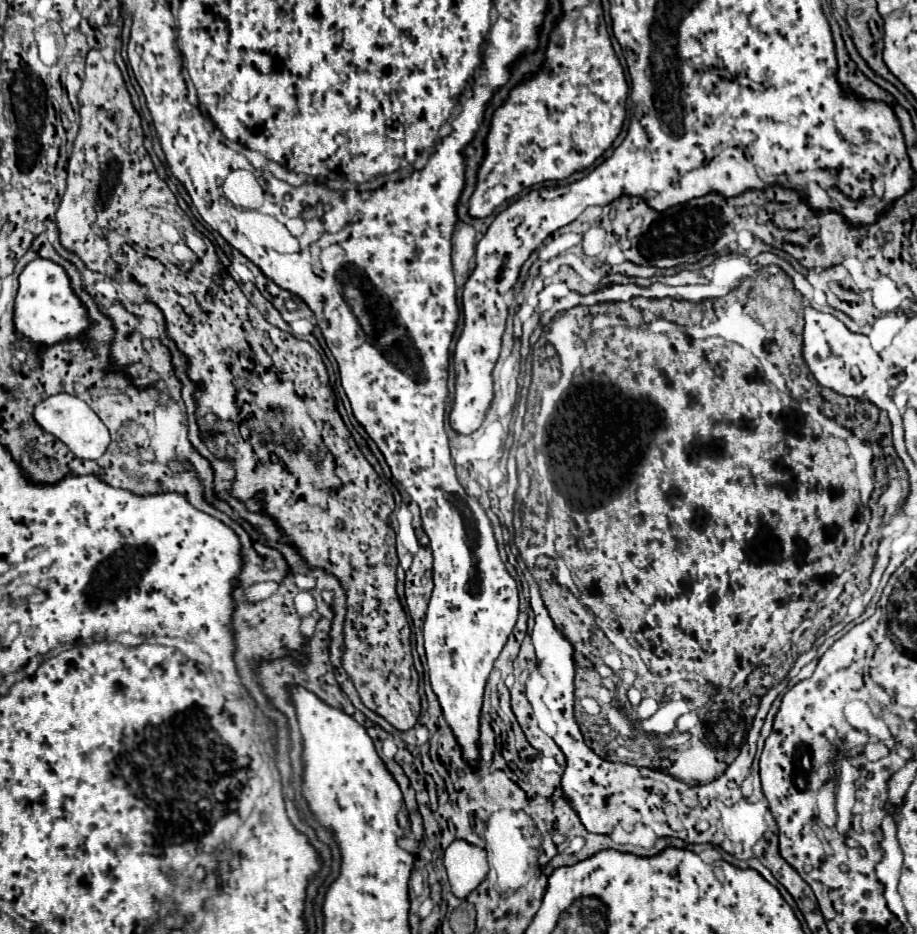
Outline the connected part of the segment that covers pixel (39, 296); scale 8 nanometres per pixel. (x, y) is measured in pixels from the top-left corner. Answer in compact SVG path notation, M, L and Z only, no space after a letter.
M44 258L32 260L20 274L14 324L20 336L30 338L36 346L52 346L66 338L82 338L82 334L90 328L86 308L72 292L70 278L66 276L64 268Z

